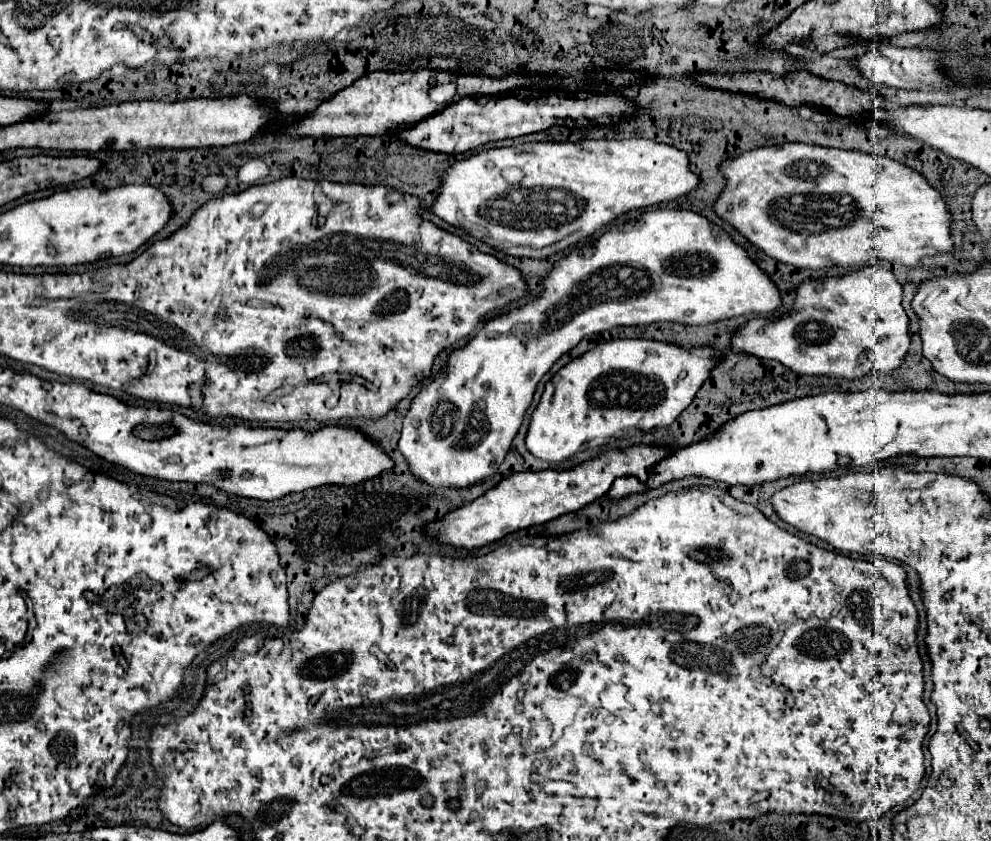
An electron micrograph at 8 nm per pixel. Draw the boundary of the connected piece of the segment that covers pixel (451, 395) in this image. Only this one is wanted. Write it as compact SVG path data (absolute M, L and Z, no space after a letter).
M681 210L643 212L639 220L611 226L593 244L559 258L551 272L541 278L541 296L487 320L473 340L453 350L447 356L447 366L413 398L403 420L399 450L411 472L433 488L469 488L493 476L523 422L537 382L585 336L601 334L613 326L643 326L653 322L703 326L733 316L769 314L781 304L777 286L719 226L689 210L685 214L677 212Z

